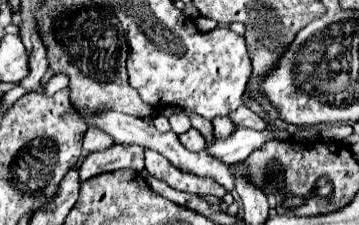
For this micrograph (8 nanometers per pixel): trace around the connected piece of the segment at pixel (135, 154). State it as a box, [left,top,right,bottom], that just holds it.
[77,144,145,182]

